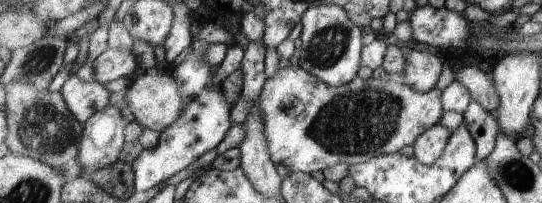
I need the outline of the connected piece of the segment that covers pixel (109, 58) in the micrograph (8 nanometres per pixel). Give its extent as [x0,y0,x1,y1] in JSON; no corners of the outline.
[92,48,139,85]

